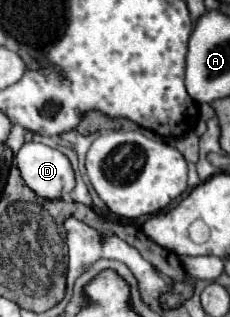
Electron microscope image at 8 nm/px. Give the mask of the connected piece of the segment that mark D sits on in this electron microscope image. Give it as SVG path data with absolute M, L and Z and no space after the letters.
M26 142L18 154L16 154L16 166L26 182L26 186L30 190L34 190L40 198L44 200L56 200L56 198L62 198L64 194L64 188L68 188L68 192L76 186L76 174L72 170L72 164L68 160L66 154L62 154L60 150L56 148L50 148L46 144L40 144L40 142Z

